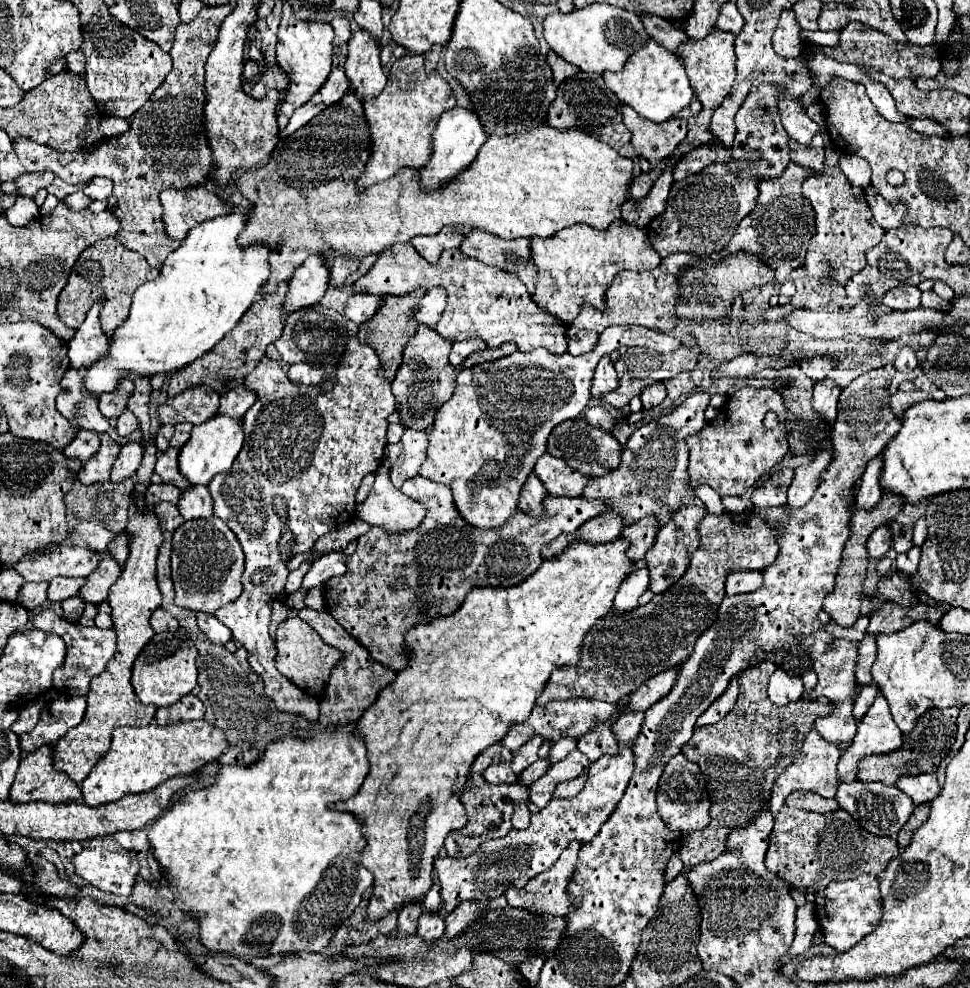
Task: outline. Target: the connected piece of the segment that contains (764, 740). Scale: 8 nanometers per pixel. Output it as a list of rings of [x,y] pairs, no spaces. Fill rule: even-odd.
[[[770,662],[744,672],[740,678],[740,694],[730,714],[726,714],[718,724],[694,728],[694,736],[682,746],[682,754],[696,762],[706,776],[706,788],[712,802],[710,824],[702,832],[682,836],[680,858],[688,868],[718,858],[726,850],[726,836],[730,836],[734,828],[746,828],[758,810],[770,806],[776,778],[802,750],[802,742],[812,730],[814,720],[834,710],[834,704],[830,702],[796,700],[786,706],[772,704],[766,696],[772,672],[774,664]]]

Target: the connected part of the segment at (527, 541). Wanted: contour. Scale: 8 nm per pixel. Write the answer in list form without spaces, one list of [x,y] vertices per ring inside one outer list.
[[[414,476],[400,490],[426,508],[426,516],[422,524],[418,524],[418,528],[414,528],[412,532],[396,532],[394,536],[390,536],[390,532],[382,532],[382,528],[372,526],[364,536],[358,538],[358,548],[348,558],[348,572],[338,578],[330,578],[322,586],[326,608],[336,618],[336,622],[350,636],[354,636],[376,662],[392,668],[394,672],[402,670],[408,660],[406,658],[408,648],[404,636],[412,626],[428,624],[430,620],[452,614],[464,602],[464,594],[468,594],[468,590],[474,586],[506,588],[524,582],[542,564],[540,550],[544,544],[558,538],[560,534],[570,534],[578,530],[586,520],[606,510],[600,500],[546,494],[546,500],[542,502],[542,516],[526,516],[526,512],[518,510],[506,524],[502,524],[502,528],[482,530],[462,520],[460,512],[454,508],[454,498],[450,488],[446,488],[446,484],[438,484],[434,480]]]

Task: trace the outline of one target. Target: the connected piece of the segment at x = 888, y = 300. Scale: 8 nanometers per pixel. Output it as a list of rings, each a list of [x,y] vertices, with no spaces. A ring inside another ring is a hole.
[[[904,284],[902,288],[892,288],[882,298],[882,304],[886,304],[888,308],[894,308],[894,310],[918,308],[920,306],[920,290],[918,290],[918,286],[910,286],[910,284]]]

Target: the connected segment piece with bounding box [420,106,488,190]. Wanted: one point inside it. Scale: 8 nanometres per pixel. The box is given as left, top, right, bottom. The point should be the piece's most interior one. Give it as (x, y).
(460, 133)

